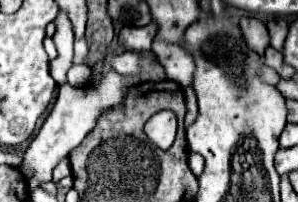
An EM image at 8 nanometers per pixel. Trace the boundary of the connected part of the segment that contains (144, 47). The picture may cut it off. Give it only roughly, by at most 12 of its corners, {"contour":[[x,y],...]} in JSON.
{"contour":[[158,25],[124,27],[118,41],[128,51],[150,51]]}

